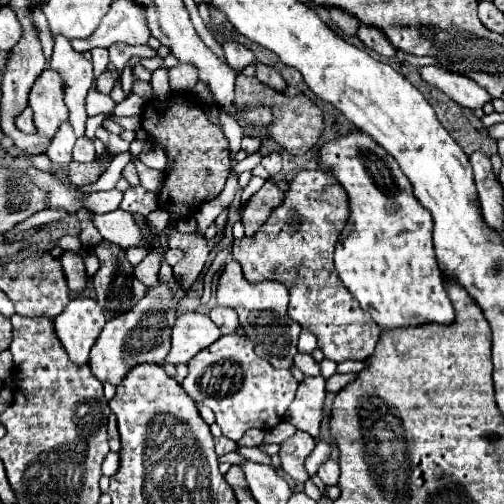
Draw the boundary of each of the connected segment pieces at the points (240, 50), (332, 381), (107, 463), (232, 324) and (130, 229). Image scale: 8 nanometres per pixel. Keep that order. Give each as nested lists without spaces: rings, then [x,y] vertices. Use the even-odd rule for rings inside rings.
[[[236,42],[224,44],[224,58],[236,72],[242,72],[242,68],[254,64],[254,54]]]
[[[350,372],[350,374],[334,374],[332,378],[326,380],[326,386],[328,386],[328,392],[338,392],[338,390],[346,388],[354,380],[356,380],[354,372]]]
[[[110,452],[108,454],[108,458],[104,460],[104,466],[102,466],[102,472],[104,472],[104,476],[112,476],[112,474],[116,474],[118,472],[118,468],[120,468],[120,456],[118,454],[114,454],[114,452]]]
[[[216,306],[210,310],[210,320],[222,330],[222,334],[232,334],[238,330],[238,314],[226,306]]]
[[[114,210],[110,214],[96,214],[94,224],[100,230],[102,238],[118,244],[128,250],[130,246],[140,244],[140,228],[134,222],[134,216],[124,210]]]

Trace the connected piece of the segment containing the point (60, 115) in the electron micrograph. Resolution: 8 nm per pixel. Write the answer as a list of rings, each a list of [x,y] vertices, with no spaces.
[[[44,70],[34,82],[28,104],[34,112],[34,124],[38,134],[52,138],[58,126],[68,120],[68,108],[64,104],[64,82],[56,70]]]

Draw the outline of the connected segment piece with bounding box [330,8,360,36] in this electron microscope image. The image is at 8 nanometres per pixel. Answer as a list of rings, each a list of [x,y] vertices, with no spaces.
[[[330,8],[330,18],[348,36],[354,36],[358,32],[358,28],[360,28],[360,22],[356,22],[356,18],[352,18],[350,14],[344,14],[342,10]]]

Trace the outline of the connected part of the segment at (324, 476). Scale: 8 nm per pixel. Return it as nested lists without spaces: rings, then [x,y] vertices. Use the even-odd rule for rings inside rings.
[[[328,460],[326,466],[320,466],[318,476],[320,476],[320,480],[322,480],[326,486],[338,484],[338,478],[340,478],[340,466],[338,466],[338,462],[336,462],[336,460]]]

